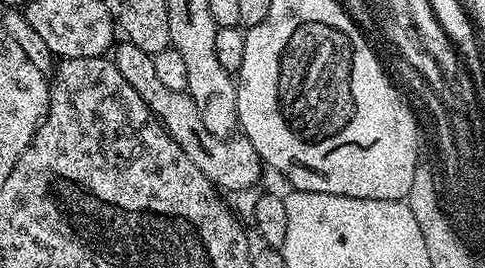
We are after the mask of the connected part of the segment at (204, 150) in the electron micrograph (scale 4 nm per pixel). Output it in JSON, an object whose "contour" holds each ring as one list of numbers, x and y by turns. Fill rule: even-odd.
{"contour":[[130,43,122,44,116,44,113,49,115,66,121,71,121,75,125,75,125,79,129,79,133,91,137,91,141,99,145,99,151,114,163,122,167,134,178,143,181,151,185,151,185,155,189,155,189,159,193,159,193,163,201,167,201,171,211,180,216,190,228,189,229,192,235,193,238,189,253,188,258,183,259,176,265,173,265,166,251,140,242,135,214,137,210,131,203,129,197,103,193,103,191,96,185,91,169,91,169,87,158,81,152,54,141,51,141,47]]}

